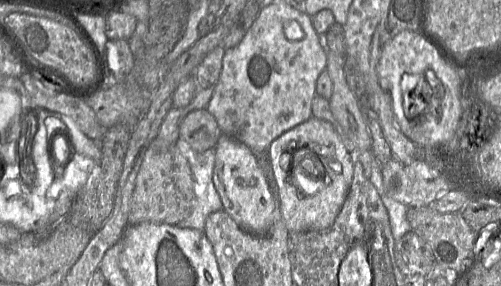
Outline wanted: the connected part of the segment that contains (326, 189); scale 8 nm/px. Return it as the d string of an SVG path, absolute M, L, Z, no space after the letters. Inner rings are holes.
M312 116L275 139L268 149L268 160L276 182L276 199L289 233L330 228L342 209L354 174L354 162L351 154L346 150L332 124ZM299 154L306 154L307 159L305 160L312 160L311 170L306 171L298 166Z

